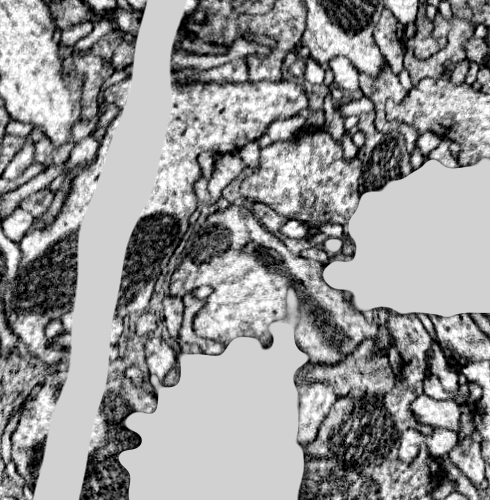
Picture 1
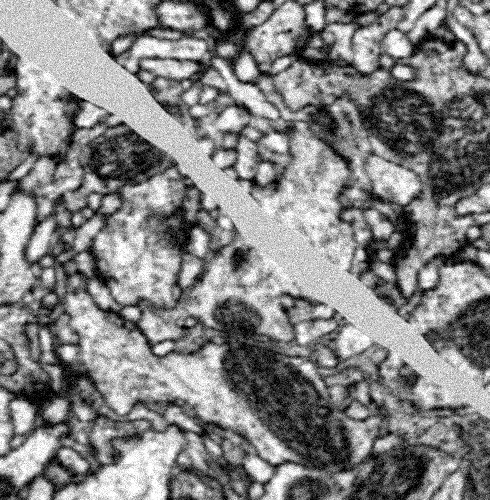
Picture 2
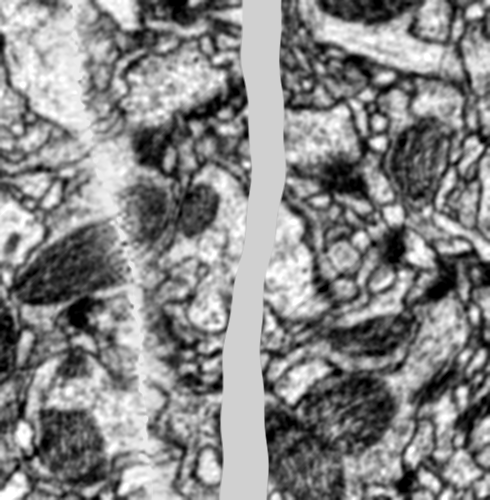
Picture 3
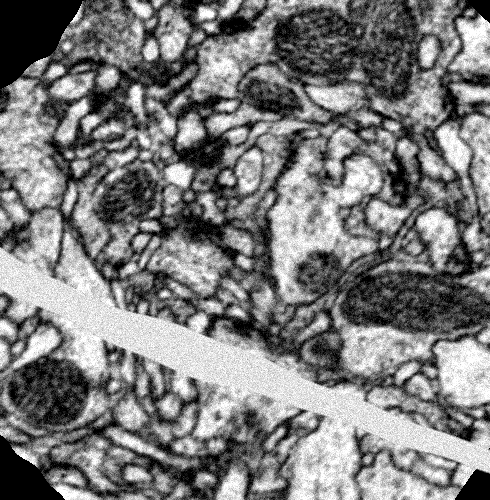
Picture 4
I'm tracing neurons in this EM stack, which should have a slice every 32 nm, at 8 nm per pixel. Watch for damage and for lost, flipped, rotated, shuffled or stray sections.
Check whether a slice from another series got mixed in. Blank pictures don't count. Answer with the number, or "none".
none

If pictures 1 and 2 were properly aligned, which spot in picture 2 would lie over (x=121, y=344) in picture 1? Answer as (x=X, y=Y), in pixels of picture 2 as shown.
(x=351, y=381)

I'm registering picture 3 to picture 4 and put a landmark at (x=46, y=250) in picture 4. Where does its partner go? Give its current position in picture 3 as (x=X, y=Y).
(x=478, y=62)

